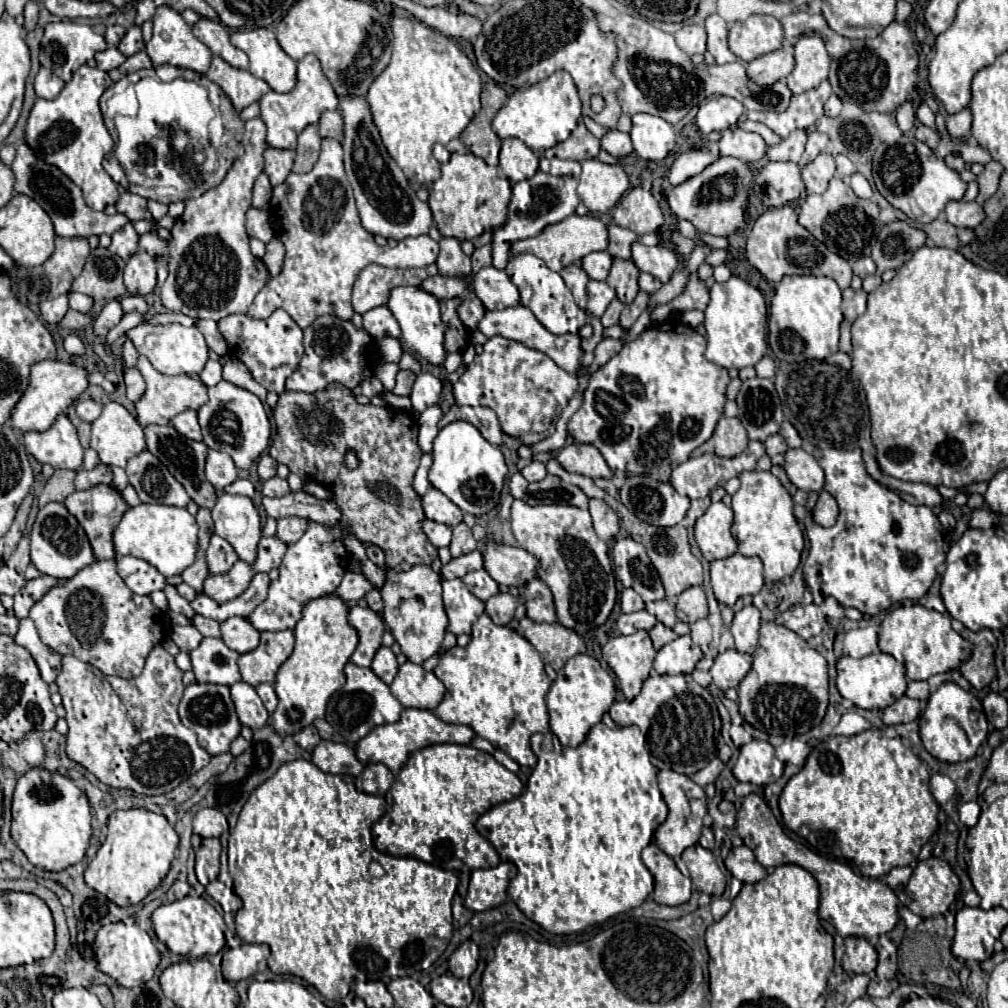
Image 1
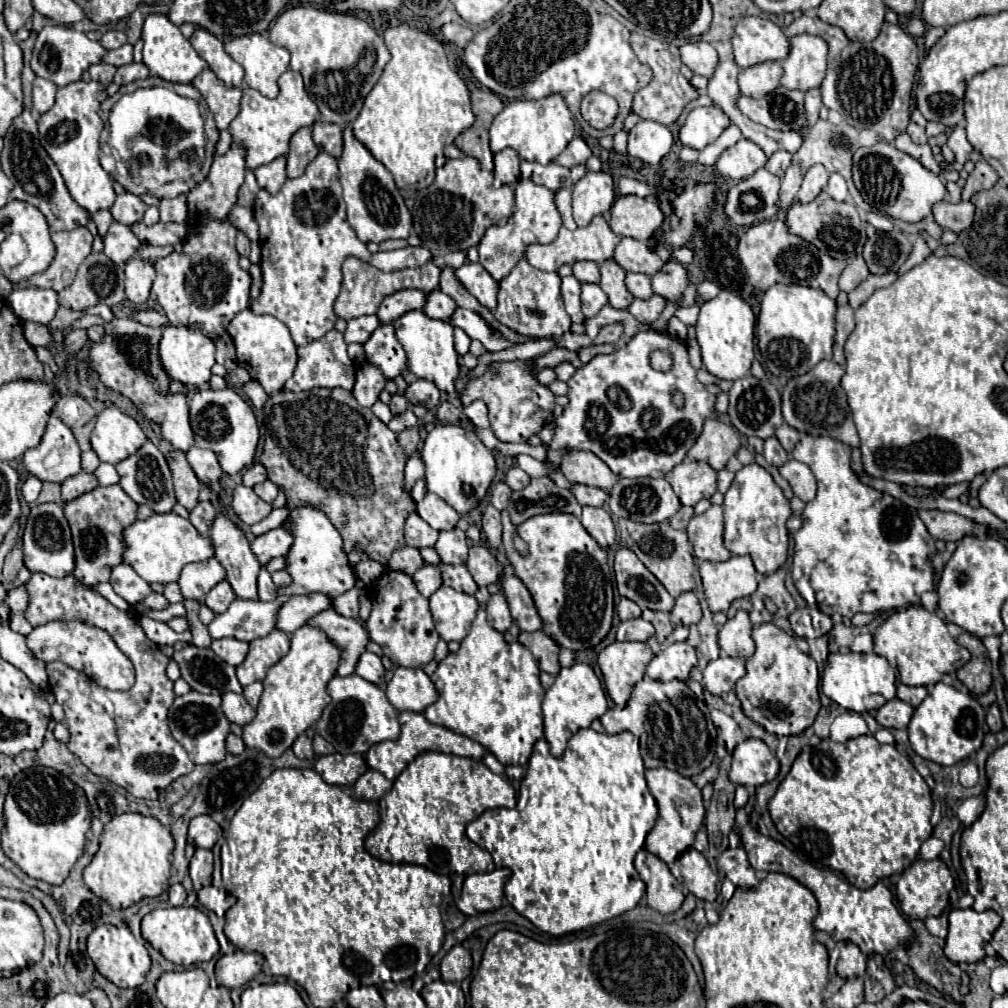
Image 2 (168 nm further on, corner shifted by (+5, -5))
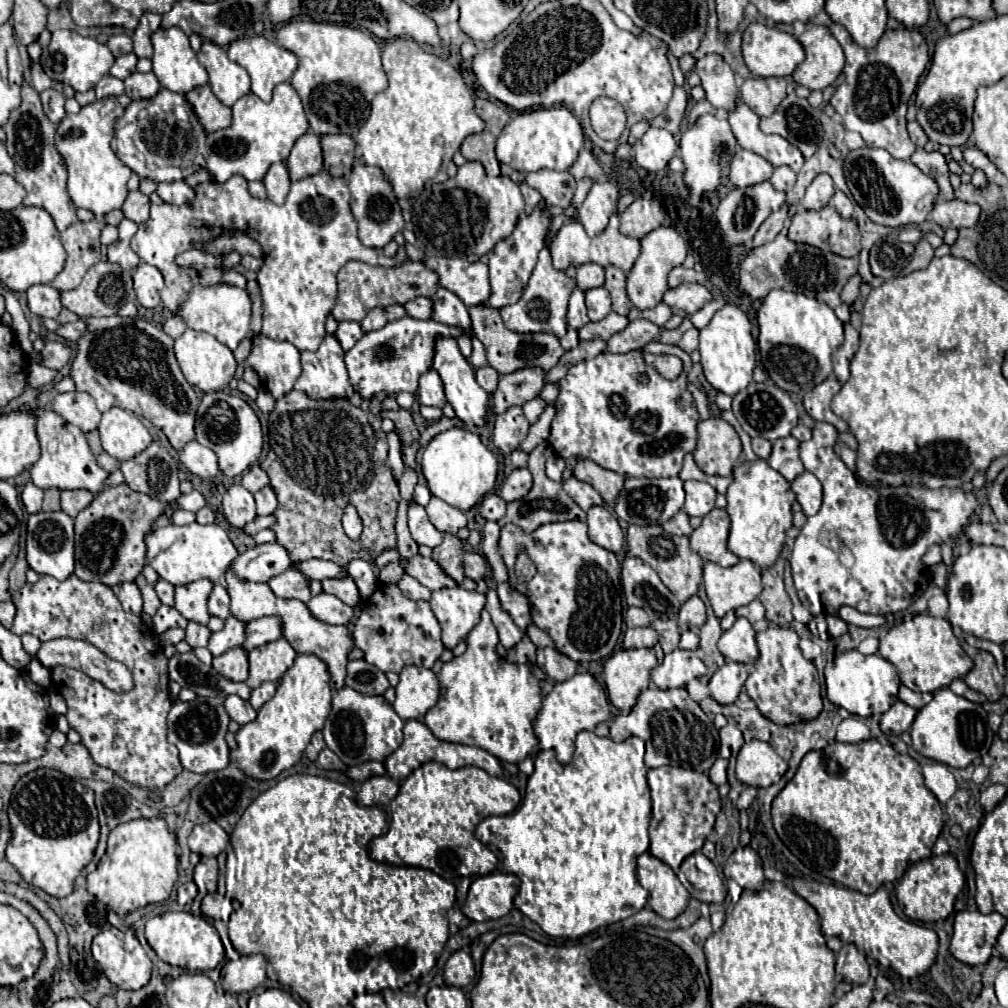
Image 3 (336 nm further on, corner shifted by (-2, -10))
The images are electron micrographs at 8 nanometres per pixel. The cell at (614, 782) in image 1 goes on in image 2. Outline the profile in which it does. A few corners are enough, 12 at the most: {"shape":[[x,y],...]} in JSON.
{"shape":[[539,739],[467,837],[549,935],[631,911],[657,821],[639,739]]}

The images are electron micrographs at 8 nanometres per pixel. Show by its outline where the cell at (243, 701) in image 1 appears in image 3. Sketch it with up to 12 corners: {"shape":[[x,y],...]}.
{"shape":[[240,696],[224,700],[228,716],[234,722],[248,724],[256,710]]}

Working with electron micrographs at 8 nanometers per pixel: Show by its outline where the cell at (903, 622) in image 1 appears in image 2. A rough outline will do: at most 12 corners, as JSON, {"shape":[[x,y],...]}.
{"shape":[[897,609],[873,635],[905,685],[935,685],[970,660],[943,619]]}

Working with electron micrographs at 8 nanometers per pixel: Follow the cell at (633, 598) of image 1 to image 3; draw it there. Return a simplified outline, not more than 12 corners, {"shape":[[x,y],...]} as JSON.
{"shape":[[628,608],[628,626],[648,626],[652,620],[642,608]]}

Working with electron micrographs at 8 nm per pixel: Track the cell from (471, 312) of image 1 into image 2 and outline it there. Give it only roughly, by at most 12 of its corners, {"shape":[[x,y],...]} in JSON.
{"shape":[[435,289],[427,293],[423,313],[449,321],[457,303]]}

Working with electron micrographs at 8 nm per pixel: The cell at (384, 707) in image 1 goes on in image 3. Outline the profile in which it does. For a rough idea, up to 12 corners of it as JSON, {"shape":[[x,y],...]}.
{"shape":[[342,688],[322,728],[346,766],[386,760],[404,720],[384,696]]}

